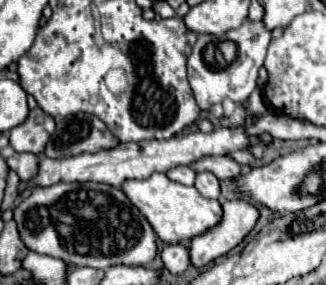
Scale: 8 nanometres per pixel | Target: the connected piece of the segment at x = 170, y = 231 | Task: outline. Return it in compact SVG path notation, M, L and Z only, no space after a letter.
M155 172L153 176L145 180L125 180L123 192L139 208L139 212L149 220L157 238L161 238L167 244L189 242L195 236L201 236L213 226L217 226L223 218L223 208L219 200L201 196L195 186L171 182L165 174Z

